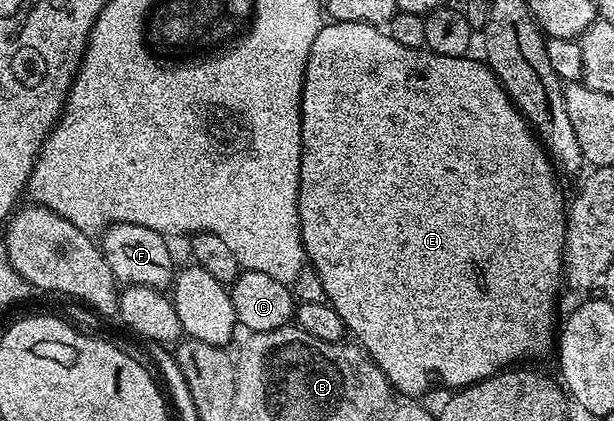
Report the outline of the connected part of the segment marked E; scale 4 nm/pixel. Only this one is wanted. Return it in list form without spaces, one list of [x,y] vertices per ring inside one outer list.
[[[329,22],[329,23],[326,23],[326,24],[325,24],[325,25],[324,25],[324,26],[322,26],[322,28],[321,28],[321,29],[320,29],[320,30],[319,30],[319,34],[318,34],[318,35],[317,35],[317,37],[316,37],[316,38],[315,38],[315,42],[314,42],[314,43],[313,43],[313,45],[312,45],[312,46],[311,46],[311,54],[310,54],[310,55],[309,55],[309,57],[308,57],[308,58],[307,58],[307,66],[306,66],[306,67],[305,67],[305,85],[304,85],[304,86],[303,86],[303,94],[302,94],[302,95],[301,95],[301,177],[300,177],[300,178],[299,178],[299,222],[300,222],[300,223],[301,223],[301,241],[302,241],[302,242],[303,242],[303,246],[304,246],[304,247],[305,247],[305,255],[306,255],[306,257],[307,257],[307,260],[308,260],[308,263],[309,263],[309,264],[310,264],[310,265],[311,265],[311,266],[312,266],[312,268],[313,268],[313,269],[314,269],[314,270],[316,270],[316,272],[317,272],[317,273],[318,273],[318,274],[319,274],[319,278],[320,278],[320,279],[321,279],[321,281],[322,281],[322,282],[323,282],[323,288],[324,288],[324,290],[325,290],[325,297],[326,297],[326,299],[327,299],[327,302],[328,302],[328,304],[330,304],[330,305],[331,305],[331,306],[332,306],[332,308],[333,308],[333,309],[335,309],[335,311],[337,311],[337,313],[338,313],[338,314],[339,314],[339,318],[343,318],[343,322],[344,322],[344,323],[345,323],[345,326],[346,326],[346,329],[348,329],[348,331],[349,331],[349,332],[350,332],[350,333],[351,333],[351,336],[352,336],[352,339],[353,339],[353,340],[354,340],[354,341],[356,341],[356,343],[357,343],[357,344],[358,344],[358,345],[360,345],[360,347],[361,347],[361,348],[362,348],[362,349],[364,349],[364,351],[365,351],[365,352],[366,352],[366,353],[367,353],[367,355],[368,355],[368,357],[369,357],[369,359],[370,359],[370,360],[372,360],[372,361],[373,361],[373,363],[374,363],[374,364],[376,364],[376,365],[377,365],[377,368],[378,368],[378,369],[379,369],[379,371],[380,371],[380,372],[382,372],[382,373],[383,373],[383,374],[384,374],[384,376],[386,376],[386,377],[387,377],[387,379],[389,379],[389,386],[390,386],[390,389],[392,389],[392,391],[393,391],[393,392],[394,392],[394,393],[397,393],[397,392],[402,392],[402,394],[403,394],[403,395],[405,395],[405,398],[421,398],[421,397],[417,397],[417,396],[421,396],[421,395],[423,395],[423,394],[424,394],[424,392],[429,392],[429,391],[431,391],[431,390],[432,390],[432,388],[449,388],[449,389],[448,389],[448,390],[460,390],[460,389],[463,389],[463,388],[467,388],[467,387],[469,387],[469,385],[471,385],[471,384],[478,384],[478,383],[479,383],[479,382],[480,382],[480,380],[486,380],[486,378],[488,378],[488,376],[496,376],[496,375],[497,375],[497,373],[498,373],[498,372],[500,372],[500,371],[502,371],[502,370],[505,370],[505,369],[508,369],[508,368],[509,368],[509,367],[510,367],[510,366],[513,366],[513,365],[516,365],[516,364],[513,364],[513,363],[515,363],[515,362],[516,362],[516,360],[525,360],[525,359],[527,359],[527,358],[528,358],[528,356],[537,356],[537,355],[539,355],[539,354],[540,354],[540,352],[545,352],[545,351],[547,351],[547,350],[548,350],[548,348],[549,348],[549,343],[551,343],[551,342],[552,342],[552,340],[553,340],[553,343],[554,343],[554,340],[555,340],[555,326],[554,326],[554,330],[553,330],[553,303],[555,303],[555,302],[556,302],[556,300],[557,300],[557,291],[559,291],[559,290],[560,290],[560,288],[563,288],[563,261],[564,261],[564,259],[565,259],[565,221],[566,221],[566,219],[567,219],[567,204],[566,204],[566,201],[564,201],[564,202],[563,202],[563,201],[561,201],[561,192],[560,192],[560,190],[559,190],[559,189],[557,189],[557,180],[556,180],[556,178],[555,178],[555,177],[553,177],[553,172],[554,172],[554,173],[555,173],[555,168],[554,168],[554,165],[553,165],[553,164],[552,164],[552,163],[551,163],[551,161],[550,161],[550,159],[549,159],[549,153],[548,153],[548,152],[546,152],[546,151],[545,151],[545,149],[544,149],[544,147],[543,147],[543,145],[542,145],[542,143],[541,143],[541,141],[540,141],[540,139],[538,139],[538,137],[537,137],[537,136],[536,136],[536,135],[535,135],[535,133],[534,133],[534,131],[533,131],[533,129],[532,129],[532,128],[530,128],[530,126],[529,126],[529,122],[528,122],[528,120],[526,120],[526,119],[525,119],[525,117],[524,117],[524,116],[522,116],[522,114],[521,114],[521,111],[519,111],[519,109],[518,109],[518,108],[516,108],[516,107],[515,107],[515,105],[514,105],[514,104],[513,104],[513,103],[512,103],[512,102],[511,102],[511,98],[510,98],[510,97],[509,97],[509,95],[507,95],[507,93],[506,93],[506,92],[505,92],[505,91],[504,91],[504,90],[503,90],[503,86],[502,86],[502,85],[501,85],[501,84],[500,84],[500,83],[499,83],[499,81],[498,81],[498,80],[497,80],[497,75],[495,75],[495,73],[493,73],[493,71],[491,71],[491,70],[490,70],[490,69],[489,69],[489,65],[488,65],[488,64],[486,64],[486,63],[484,63],[484,62],[482,62],[482,61],[481,61],[481,60],[480,60],[480,59],[477,59],[477,60],[478,60],[478,61],[477,61],[477,60],[469,60],[469,59],[470,59],[470,57],[469,57],[469,56],[468,56],[468,55],[463,55],[463,56],[434,56],[434,55],[432,55],[432,54],[415,54],[415,52],[414,52],[414,49],[411,49],[411,48],[404,48],[404,47],[403,47],[403,46],[399,46],[399,42],[395,42],[395,41],[394,41],[394,40],[392,40],[392,38],[390,38],[390,36],[389,36],[389,33],[388,33],[388,31],[385,31],[385,30],[382,30],[382,29],[381,29],[381,28],[380,28],[380,27],[378,27],[378,25],[375,25],[375,24],[351,24],[351,23],[348,23],[348,22]]]

